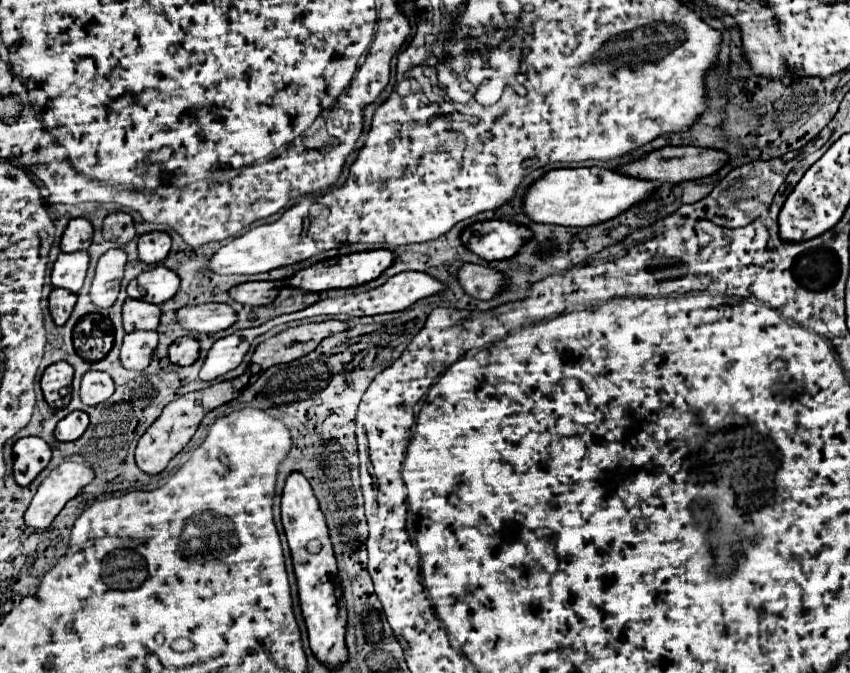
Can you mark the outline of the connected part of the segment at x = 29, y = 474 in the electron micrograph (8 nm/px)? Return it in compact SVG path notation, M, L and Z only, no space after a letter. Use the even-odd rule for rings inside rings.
M26 437L16 441L14 457L14 479L18 485L26 487L42 469L46 469L52 459L52 449L40 437Z

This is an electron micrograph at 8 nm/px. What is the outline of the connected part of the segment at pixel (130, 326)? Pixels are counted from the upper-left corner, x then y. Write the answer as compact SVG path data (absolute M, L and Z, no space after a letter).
M128 297L124 301L124 309L122 309L122 319L124 319L124 331L132 333L132 331L140 331L140 329L156 329L160 321L156 321L156 317L160 319L160 307L158 305L150 305L146 301L138 301Z

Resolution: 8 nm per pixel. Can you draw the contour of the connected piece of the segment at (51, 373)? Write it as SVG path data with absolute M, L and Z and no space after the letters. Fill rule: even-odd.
M54 363L44 371L40 385L44 391L44 399L50 407L62 409L70 403L72 377L74 377L74 369L68 363Z

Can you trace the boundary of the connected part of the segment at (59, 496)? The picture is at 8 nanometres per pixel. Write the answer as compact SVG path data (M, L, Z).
M72 461L58 465L38 487L24 515L26 525L34 529L48 529L64 505L74 499L92 479L94 471L88 465Z

